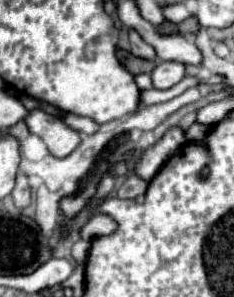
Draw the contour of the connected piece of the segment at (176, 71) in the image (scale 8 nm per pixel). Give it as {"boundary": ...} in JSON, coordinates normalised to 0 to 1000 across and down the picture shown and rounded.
{"boundary":[[[675,209],[675,222],[650,242],[658,296],[735,296],[795,256],[795,215],[769,209]]]}

